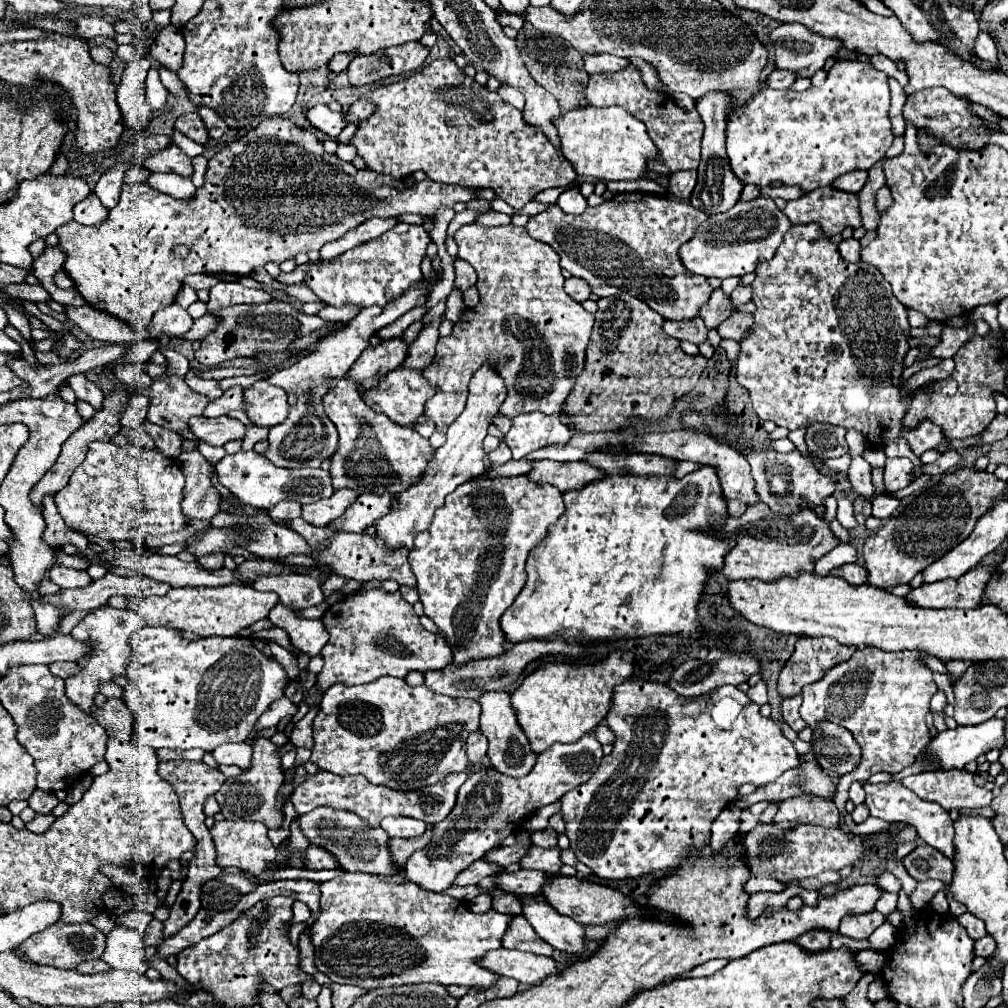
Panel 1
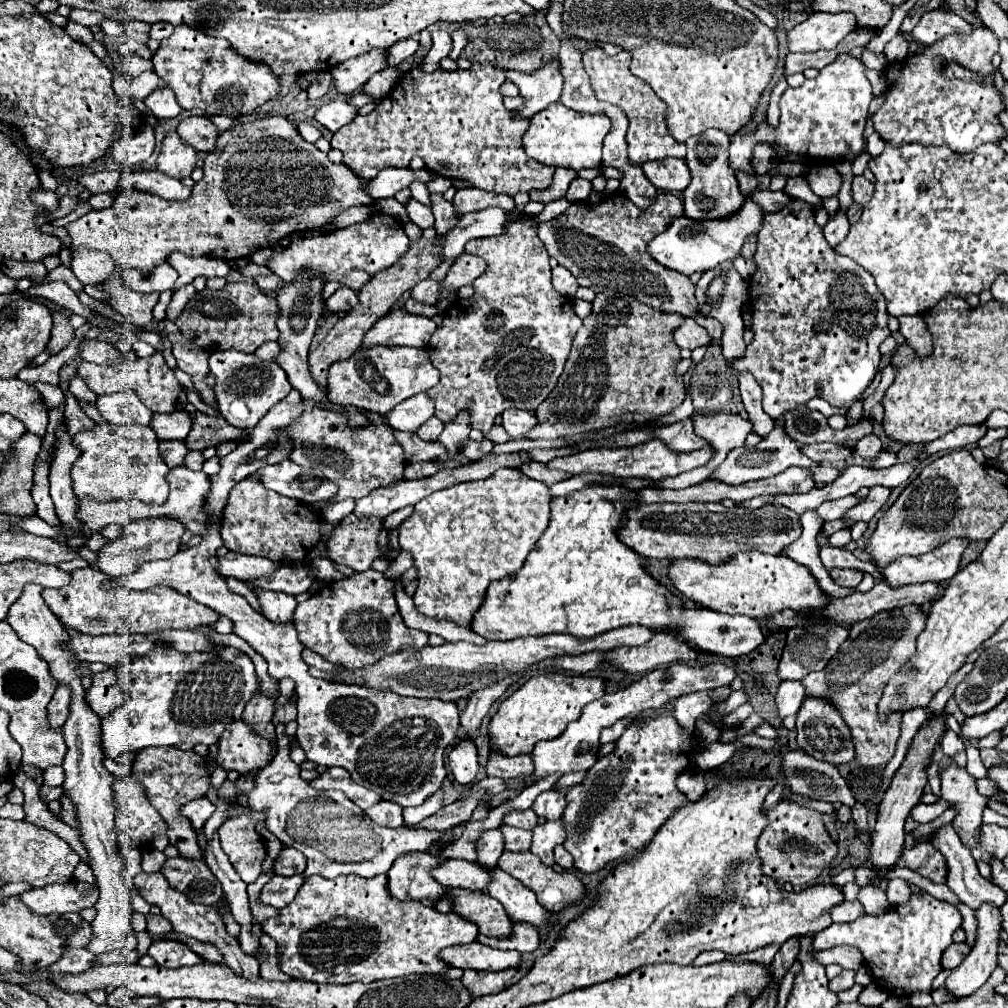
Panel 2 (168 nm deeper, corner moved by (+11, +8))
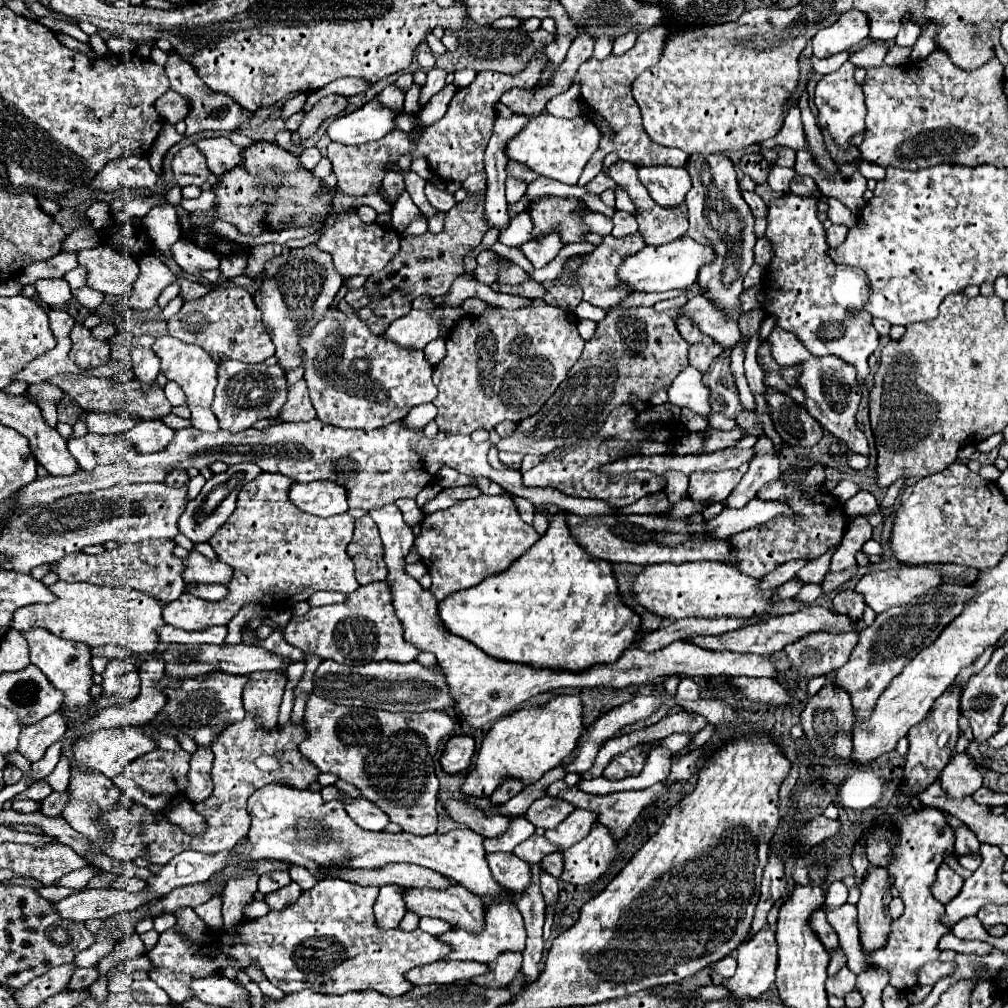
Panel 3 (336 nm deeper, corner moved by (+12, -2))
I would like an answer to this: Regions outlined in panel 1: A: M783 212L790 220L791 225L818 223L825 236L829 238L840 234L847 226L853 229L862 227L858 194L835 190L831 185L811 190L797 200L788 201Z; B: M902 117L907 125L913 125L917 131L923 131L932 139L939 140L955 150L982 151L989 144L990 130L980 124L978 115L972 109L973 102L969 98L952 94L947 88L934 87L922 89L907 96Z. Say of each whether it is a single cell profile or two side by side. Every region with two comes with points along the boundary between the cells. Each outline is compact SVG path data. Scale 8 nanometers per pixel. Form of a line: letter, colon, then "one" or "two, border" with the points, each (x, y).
A: one
B: one

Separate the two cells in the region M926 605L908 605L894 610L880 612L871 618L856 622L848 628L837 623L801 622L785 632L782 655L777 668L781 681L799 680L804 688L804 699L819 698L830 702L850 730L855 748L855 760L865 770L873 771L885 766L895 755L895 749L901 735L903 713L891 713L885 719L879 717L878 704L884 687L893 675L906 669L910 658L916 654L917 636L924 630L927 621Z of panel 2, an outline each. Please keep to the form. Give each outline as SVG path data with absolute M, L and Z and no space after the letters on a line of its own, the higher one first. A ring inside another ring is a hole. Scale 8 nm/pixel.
M926 605L902 606L856 622L849 628L847 641L825 668L801 680L804 699L826 700L839 712L850 730L855 760L865 771L885 766L895 755L903 713L891 713L881 719L878 704L889 679L906 669L910 658L916 654L917 636L925 628L927 608Z
M801 622L785 632L785 641L782 647L782 655L777 668L777 675L781 681L803 680L811 672L823 670L825 666L838 653L842 644L845 643L850 635L850 629L837 623L816 623Z

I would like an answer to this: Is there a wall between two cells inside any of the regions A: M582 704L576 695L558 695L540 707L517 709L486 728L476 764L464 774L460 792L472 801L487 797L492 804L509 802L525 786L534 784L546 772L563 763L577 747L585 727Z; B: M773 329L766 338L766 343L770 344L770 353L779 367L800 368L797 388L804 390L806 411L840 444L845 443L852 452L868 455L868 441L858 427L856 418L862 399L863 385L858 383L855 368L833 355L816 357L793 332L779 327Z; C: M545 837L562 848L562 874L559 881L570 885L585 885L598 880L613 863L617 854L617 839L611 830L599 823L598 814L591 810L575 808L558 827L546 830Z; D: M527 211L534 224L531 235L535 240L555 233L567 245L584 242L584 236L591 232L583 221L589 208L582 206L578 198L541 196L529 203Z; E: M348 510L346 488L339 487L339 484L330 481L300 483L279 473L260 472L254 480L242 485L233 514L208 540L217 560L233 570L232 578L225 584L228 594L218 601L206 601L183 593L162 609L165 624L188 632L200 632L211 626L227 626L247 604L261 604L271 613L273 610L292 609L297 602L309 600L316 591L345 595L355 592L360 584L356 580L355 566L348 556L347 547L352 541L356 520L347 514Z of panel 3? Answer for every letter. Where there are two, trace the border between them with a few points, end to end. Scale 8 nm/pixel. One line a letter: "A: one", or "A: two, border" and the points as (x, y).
A: two, border (524, 786), (518, 778), (509, 777), (491, 793), (490, 798)
B: one
C: two, border (598, 823), (582, 839), (562, 850)
D: one
E: two, border (295, 483), (288, 488), (287, 495), (303, 511), (319, 517), (346, 514)

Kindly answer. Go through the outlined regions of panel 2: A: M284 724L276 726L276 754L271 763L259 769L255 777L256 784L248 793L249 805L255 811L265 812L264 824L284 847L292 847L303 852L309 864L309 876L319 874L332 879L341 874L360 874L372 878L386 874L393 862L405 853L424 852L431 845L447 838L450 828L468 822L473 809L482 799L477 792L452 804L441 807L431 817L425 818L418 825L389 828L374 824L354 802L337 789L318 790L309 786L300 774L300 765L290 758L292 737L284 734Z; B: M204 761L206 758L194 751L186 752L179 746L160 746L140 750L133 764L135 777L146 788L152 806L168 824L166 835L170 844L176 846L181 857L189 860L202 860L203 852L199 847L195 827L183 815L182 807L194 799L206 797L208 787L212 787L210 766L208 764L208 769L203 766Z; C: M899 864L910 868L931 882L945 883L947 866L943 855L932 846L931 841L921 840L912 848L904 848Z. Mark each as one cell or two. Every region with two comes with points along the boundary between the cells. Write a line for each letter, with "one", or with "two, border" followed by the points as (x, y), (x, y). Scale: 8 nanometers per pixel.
A: two, border (408, 827), (412, 829), (444, 830), (447, 833)
B: one
C: one

